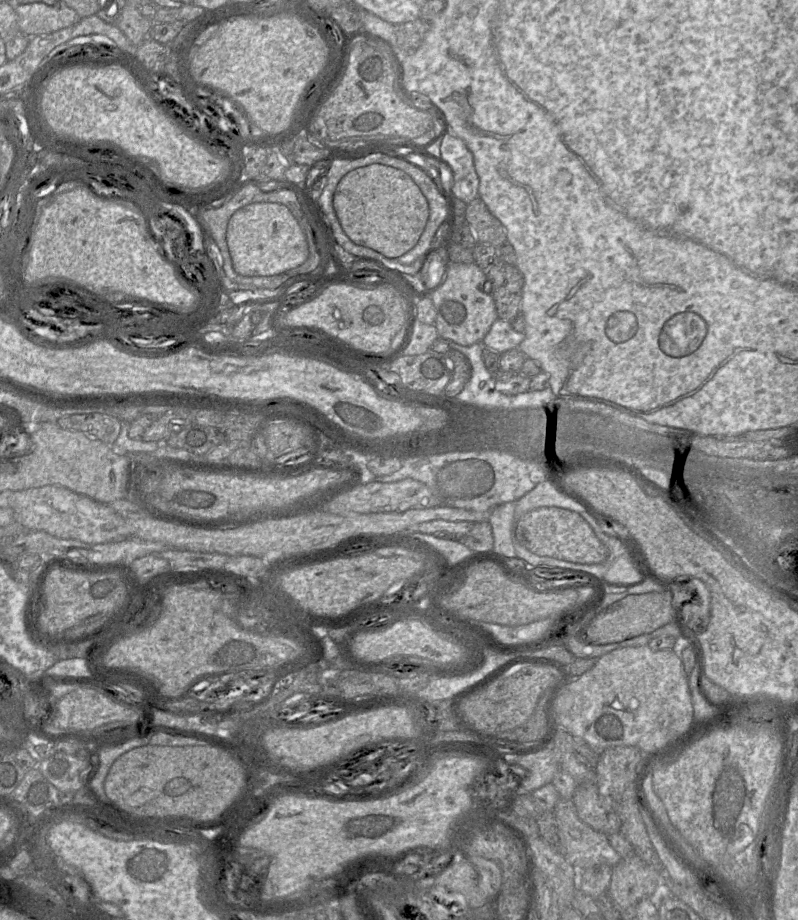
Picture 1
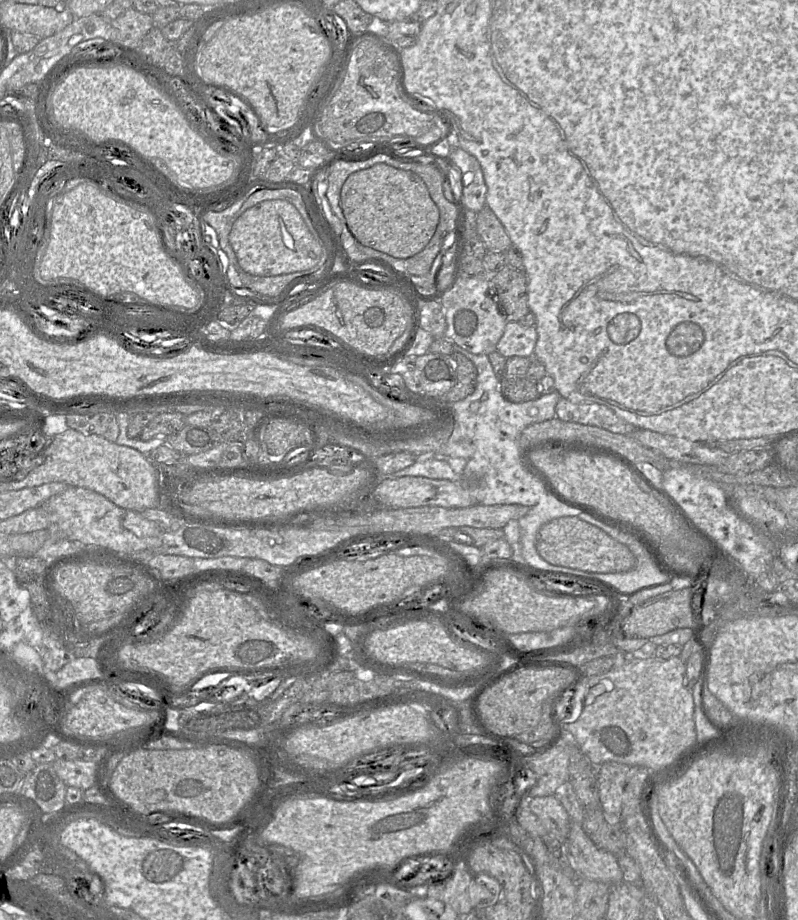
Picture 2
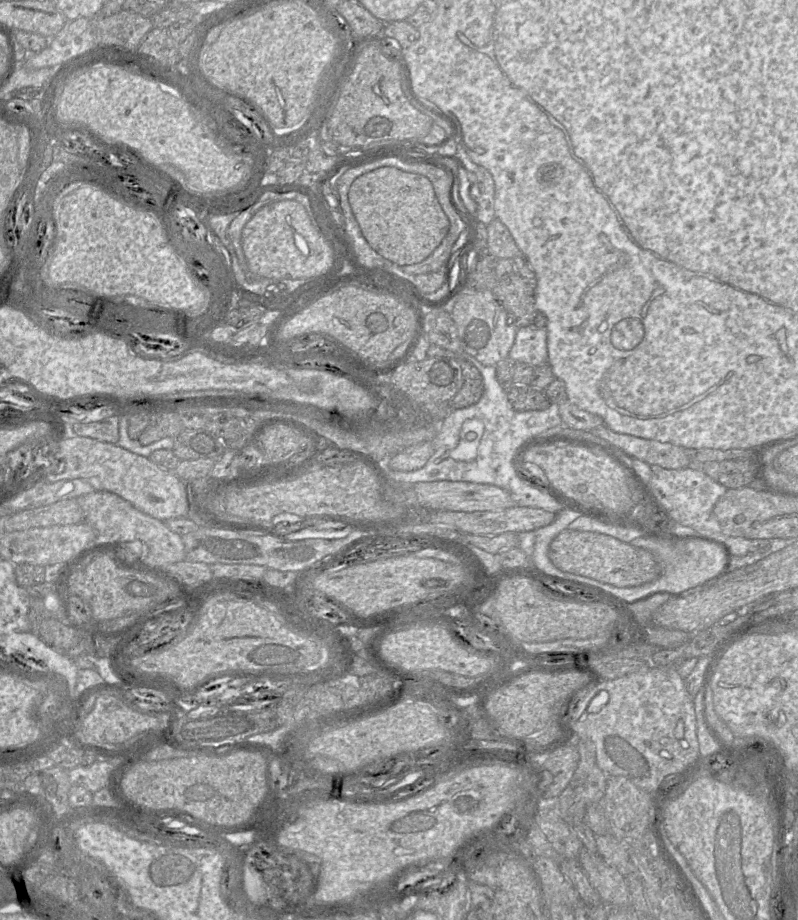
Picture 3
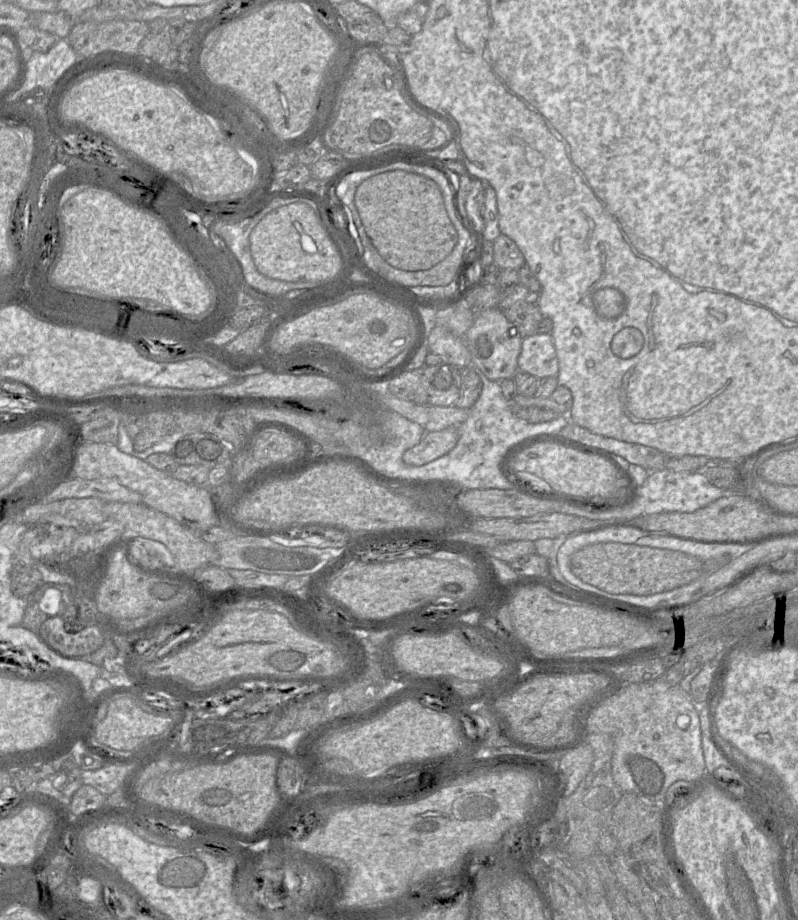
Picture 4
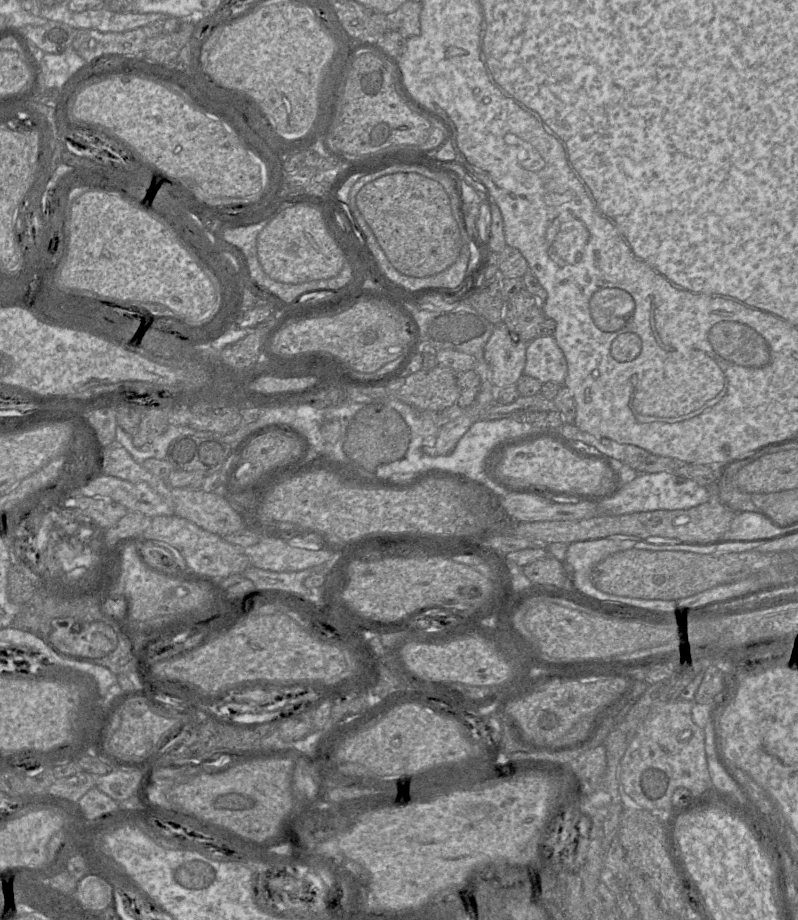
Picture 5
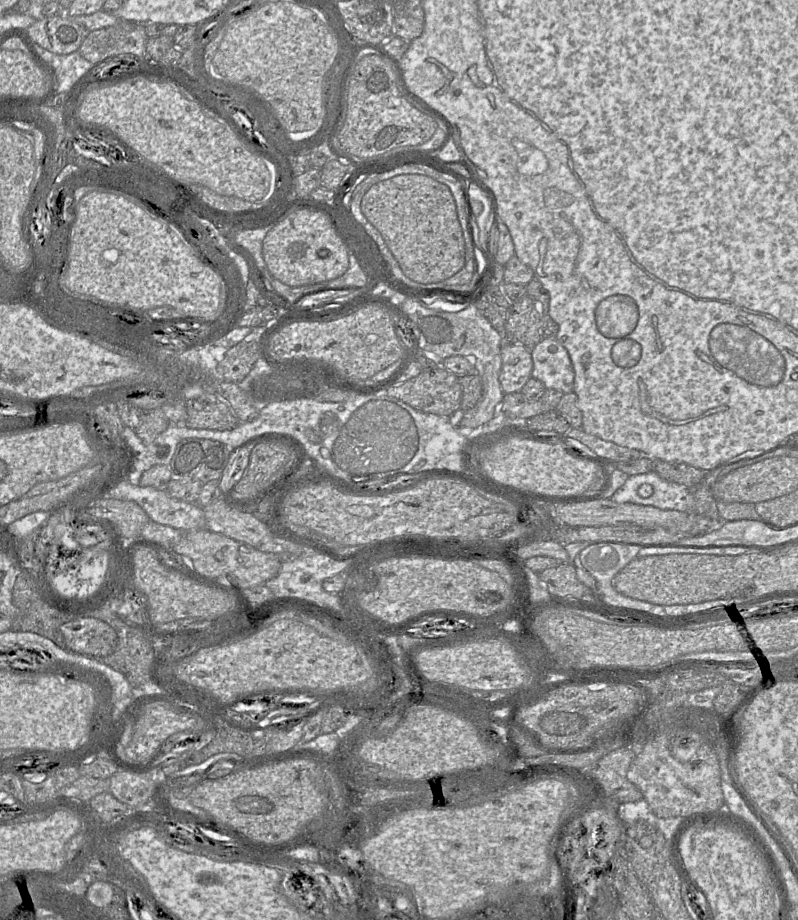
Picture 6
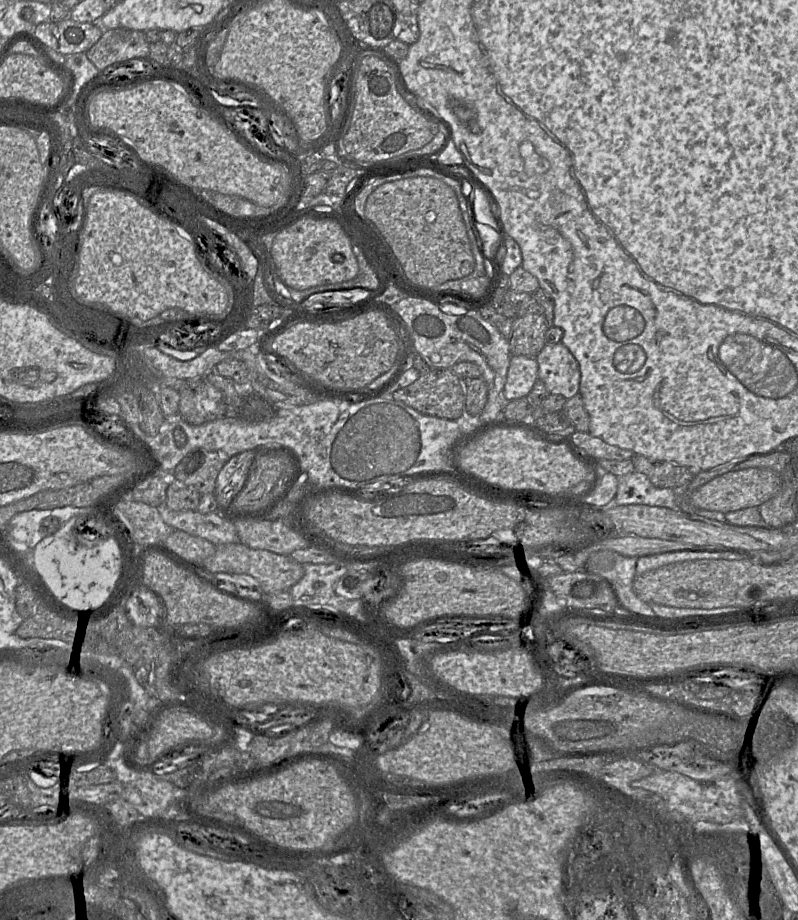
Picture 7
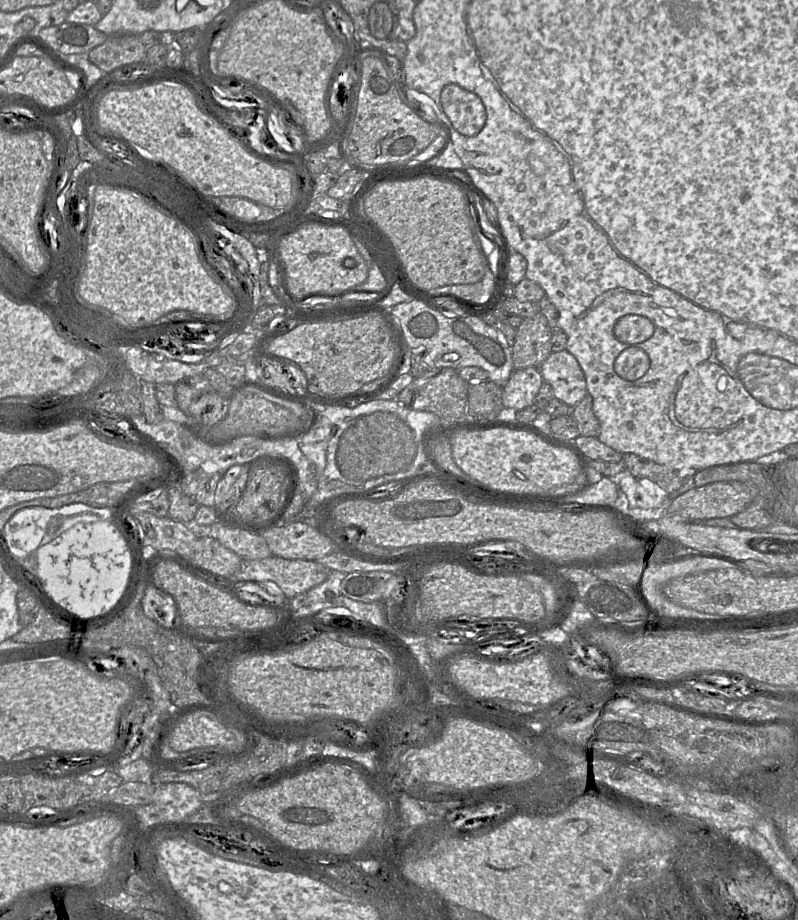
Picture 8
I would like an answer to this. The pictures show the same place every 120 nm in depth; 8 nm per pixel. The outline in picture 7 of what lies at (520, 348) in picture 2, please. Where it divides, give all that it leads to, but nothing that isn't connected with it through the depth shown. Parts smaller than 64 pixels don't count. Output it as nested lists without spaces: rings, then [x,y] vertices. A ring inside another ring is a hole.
[[[546,344],[537,356],[539,380],[542,380],[550,394],[559,394],[570,399],[580,392],[580,367],[570,350],[563,344]]]

